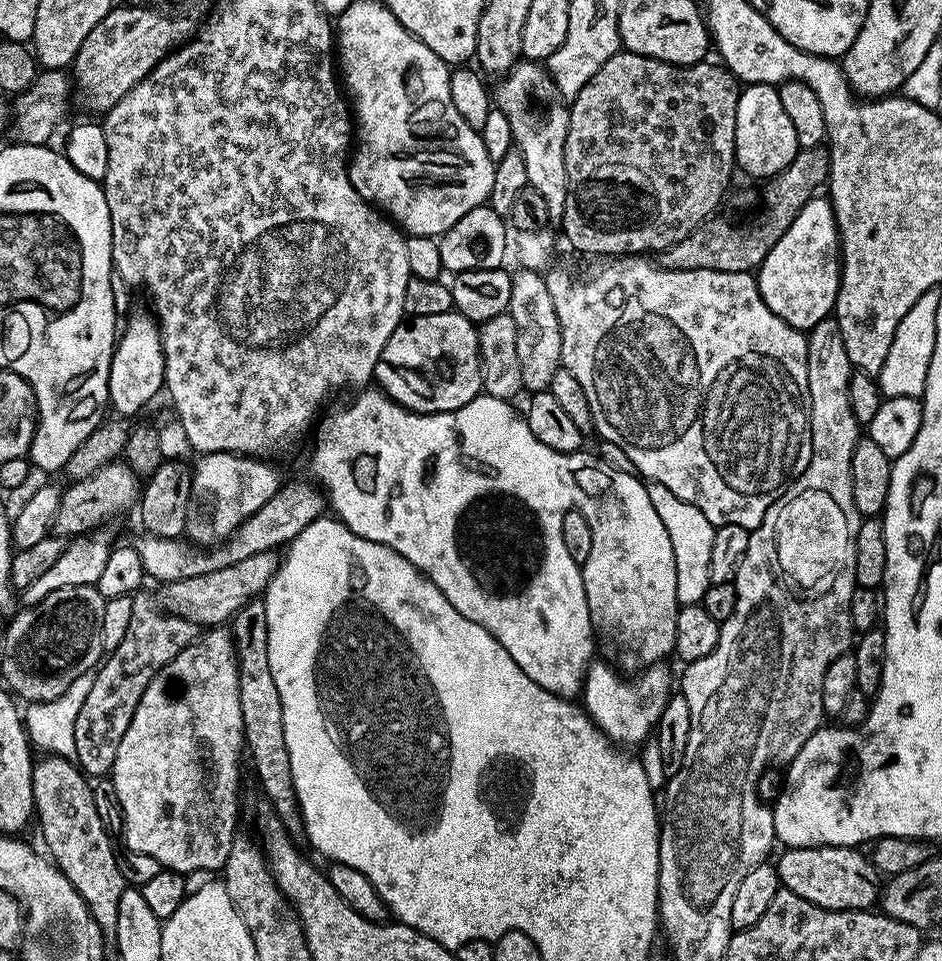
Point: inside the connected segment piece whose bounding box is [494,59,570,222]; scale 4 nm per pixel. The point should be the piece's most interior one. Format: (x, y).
(538, 113)

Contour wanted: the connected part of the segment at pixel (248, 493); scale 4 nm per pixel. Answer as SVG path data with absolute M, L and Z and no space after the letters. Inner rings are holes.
M209 452L199 457L200 461L195 461L194 471L192 473L192 497L190 498L190 510L188 511L188 530L187 539L197 546L211 546L219 544L225 540L232 531L239 526L244 520L250 518L254 514L254 510L258 510L258 506L266 506L266 502L270 502L270 498L274 498L274 494L279 490L282 483L282 477L271 468L269 461L264 458L254 456L237 456L235 452Z

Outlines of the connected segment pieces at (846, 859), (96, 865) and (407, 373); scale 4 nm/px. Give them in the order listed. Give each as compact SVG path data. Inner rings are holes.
M819 844L813 848L784 848L780 860L775 861L780 883L798 898L814 902L830 910L862 912L871 909L880 899L882 880L871 859L859 847L843 848Z
M44 754L33 763L35 819L40 820L47 855L60 872L82 894L94 922L106 934L115 933L118 926L118 902L125 890L124 879L118 870L117 849L112 849L108 828L100 817L96 796L89 777L67 756Z
M455 310L405 319L390 334L390 342L386 342L378 358L374 380L381 392L411 412L453 412L466 406L482 392L477 325Z

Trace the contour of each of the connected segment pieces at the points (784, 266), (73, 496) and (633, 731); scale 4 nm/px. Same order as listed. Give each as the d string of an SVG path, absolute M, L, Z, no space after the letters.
M817 194L798 210L798 218L790 222L790 230L778 238L774 250L766 254L760 263L756 284L760 287L762 298L778 318L782 318L790 326L801 330L811 330L818 322L829 319L833 315L840 289L840 231L836 228L836 215L832 202L827 195Z
M123 459L113 460L102 466L90 478L71 483L64 488L58 504L58 514L54 514L52 532L61 538L75 538L95 533L107 520L124 516L135 509L140 502L142 480L136 469L124 463Z
M593 662L588 665L582 707L613 745L643 745L653 735L656 724L662 718L662 712L674 688L674 676L672 680L663 663L653 664L631 678L621 674L615 667L604 664Z

